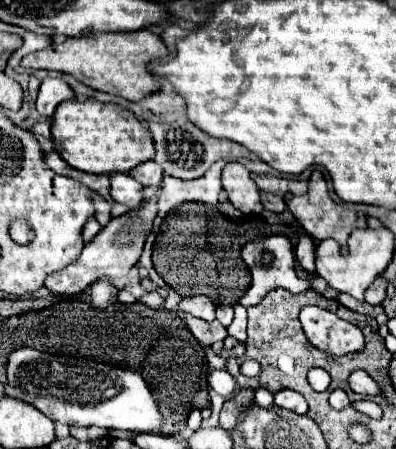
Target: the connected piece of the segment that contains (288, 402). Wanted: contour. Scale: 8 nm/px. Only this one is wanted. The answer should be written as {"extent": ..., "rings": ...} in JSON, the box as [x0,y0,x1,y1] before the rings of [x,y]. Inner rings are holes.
{"extent":[275,389,309,415],"rings":[[[283,389],[283,391],[275,393],[275,405],[285,407],[285,409],[289,409],[293,413],[299,413],[299,415],[305,415],[307,409],[309,409],[309,405],[303,399],[303,395],[293,391],[293,389]]]}

